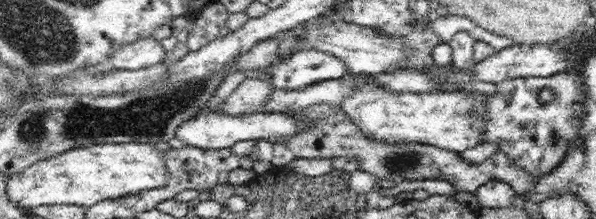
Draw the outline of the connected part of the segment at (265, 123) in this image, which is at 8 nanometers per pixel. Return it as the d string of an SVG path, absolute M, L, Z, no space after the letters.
M219 112L198 114L193 118L183 121L173 132L174 137L184 145L198 147L200 149L222 149L230 148L237 141L258 138L268 139L274 136L290 136L295 130L293 119L286 119L277 113L274 115L248 115L248 117L230 117Z

